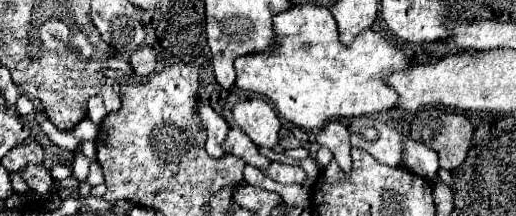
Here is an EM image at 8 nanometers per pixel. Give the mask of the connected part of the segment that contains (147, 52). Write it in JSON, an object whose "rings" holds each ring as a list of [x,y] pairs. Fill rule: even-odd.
{"rings":[[[144,45],[140,47],[132,57],[130,57],[130,65],[134,67],[136,75],[150,75],[156,69],[158,63],[158,53],[152,45]]]}

